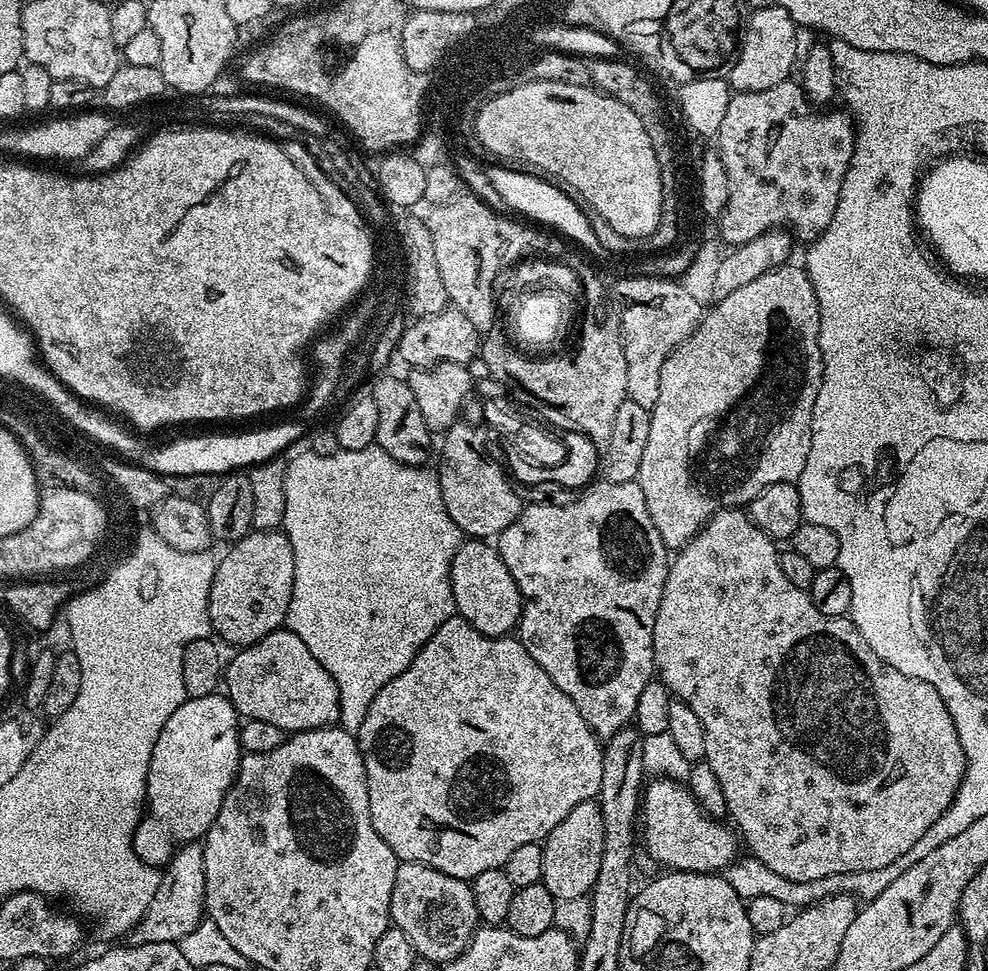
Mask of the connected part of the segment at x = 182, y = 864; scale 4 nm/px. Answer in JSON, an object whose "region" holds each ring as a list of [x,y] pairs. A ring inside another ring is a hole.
{"region":[[[196,842],[181,845],[168,862],[160,876],[158,890],[154,892],[147,912],[139,924],[127,933],[126,940],[130,944],[146,942],[183,941],[185,936],[195,930],[202,922],[205,906],[205,862],[203,847]]]}

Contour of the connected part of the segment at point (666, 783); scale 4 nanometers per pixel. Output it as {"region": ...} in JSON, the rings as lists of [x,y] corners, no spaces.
{"region":[[[656,778],[642,796],[644,838],[653,858],[673,872],[719,873],[737,859],[738,836],[727,823],[713,820],[698,806],[692,793],[679,779]]]}

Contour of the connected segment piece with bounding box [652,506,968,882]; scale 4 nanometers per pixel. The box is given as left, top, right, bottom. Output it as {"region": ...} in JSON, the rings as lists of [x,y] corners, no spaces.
{"region":[[[737,506],[735,508],[721,508],[717,510],[704,523],[703,528],[683,548],[675,553],[674,559],[668,566],[668,577],[664,583],[662,598],[654,618],[652,645],[654,646],[654,658],[656,659],[654,668],[658,673],[659,679],[663,680],[664,685],[666,685],[668,691],[672,693],[675,699],[682,701],[686,706],[690,706],[690,710],[694,710],[694,714],[698,714],[698,718],[706,730],[704,760],[710,766],[710,770],[714,770],[714,775],[718,777],[718,782],[722,782],[722,794],[726,794],[728,816],[734,825],[735,831],[742,837],[743,843],[744,840],[748,843],[748,848],[752,851],[749,853],[751,853],[755,860],[770,866],[770,870],[775,870],[777,874],[782,874],[782,878],[793,880],[794,882],[810,882],[818,878],[826,878],[830,874],[880,872],[883,868],[890,867],[895,860],[902,859],[932,827],[935,829],[939,825],[944,811],[951,808],[952,800],[955,799],[960,783],[964,781],[967,773],[968,759],[962,748],[962,742],[958,738],[958,730],[954,726],[954,718],[950,714],[946,702],[938,694],[938,690],[934,690],[934,686],[930,686],[925,680],[919,680],[894,670],[894,666],[890,666],[870,648],[866,638],[857,630],[851,619],[843,616],[827,616],[822,614],[822,610],[818,610],[818,606],[812,600],[811,595],[805,589],[794,586],[794,582],[790,582],[790,578],[786,578],[786,573],[780,565],[780,552],[778,551],[777,541],[766,535],[760,529],[760,525],[752,519],[751,515],[743,507]]]}

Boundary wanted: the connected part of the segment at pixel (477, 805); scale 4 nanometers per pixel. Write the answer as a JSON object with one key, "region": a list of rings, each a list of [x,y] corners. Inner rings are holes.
{"region":[[[453,614],[418,650],[418,654],[382,690],[374,693],[367,701],[368,713],[360,724],[358,739],[360,753],[366,766],[366,782],[370,798],[370,818],[374,830],[387,842],[396,855],[397,861],[410,864],[425,864],[442,874],[450,874],[459,880],[471,882],[482,870],[503,868],[506,858],[518,846],[540,844],[548,837],[550,830],[578,806],[578,802],[593,799],[602,786],[603,754],[601,741],[590,730],[590,726],[582,718],[578,706],[570,702],[568,695],[530,658],[519,639],[511,635],[484,636],[463,616]]]}

